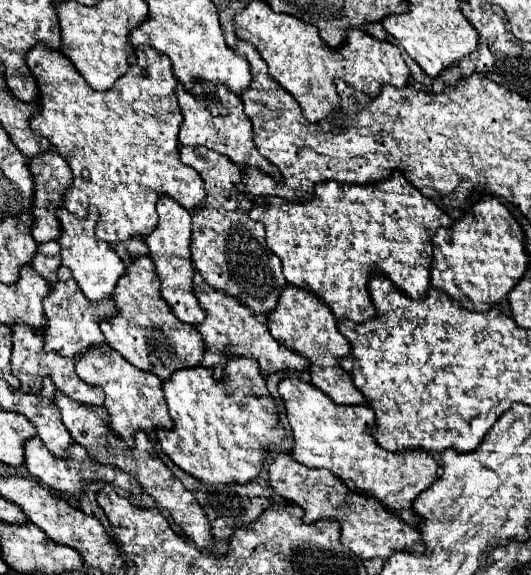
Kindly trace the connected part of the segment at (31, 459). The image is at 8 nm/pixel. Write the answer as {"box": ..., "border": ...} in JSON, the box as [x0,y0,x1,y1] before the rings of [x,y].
{"box":[24,436,82,496],"border":[[[32,436],[24,444],[24,466],[42,484],[78,496],[82,492],[82,474],[78,462],[54,456],[38,436]]]}

